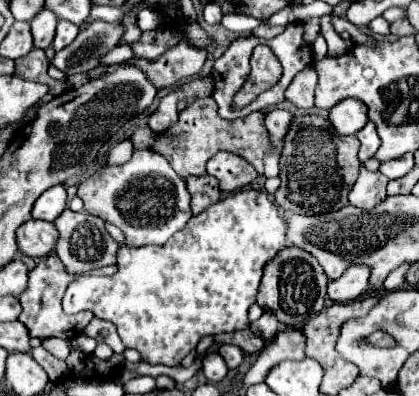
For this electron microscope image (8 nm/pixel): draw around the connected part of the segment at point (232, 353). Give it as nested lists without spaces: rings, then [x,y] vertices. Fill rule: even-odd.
[[[223,344],[223,346],[219,348],[219,354],[221,354],[221,356],[223,356],[223,360],[227,362],[227,366],[229,366],[229,368],[233,368],[233,370],[243,362],[243,352],[241,352],[241,348],[239,348],[239,346]]]

